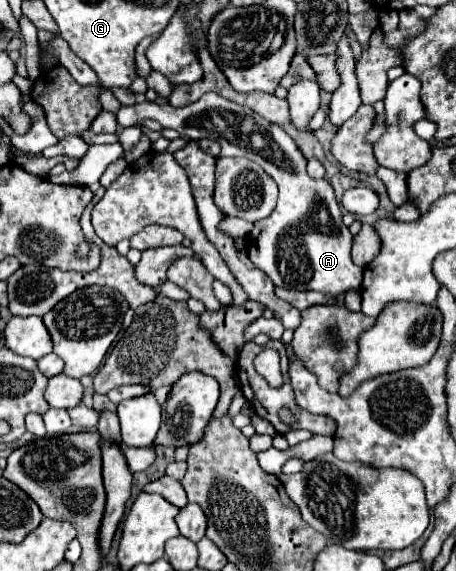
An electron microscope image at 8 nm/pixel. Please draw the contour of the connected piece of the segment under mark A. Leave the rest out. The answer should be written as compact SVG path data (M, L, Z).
M213 92L203 94L203 98L199 98L195 104L189 104L185 108L173 108L171 104L157 104L157 102L141 102L141 104L133 104L133 106L121 106L117 112L117 120L119 120L121 128L135 126L143 118L159 120L159 124L163 128L173 128L183 138L189 138L189 140L201 140L201 138L217 140L221 146L221 152L217 158L221 158L221 156L245 156L249 160L255 160L277 182L277 186L279 186L277 208L273 210L273 214L269 218L255 222L253 230L249 232L249 242L245 240L249 260L259 270L263 270L275 286L289 288L289 290L315 290L315 292L323 292L331 298L339 298L351 286L361 286L363 268L355 266L351 260L353 236L351 236L349 228L341 222L341 210L337 206L333 186L327 180L313 180L305 172L307 160L285 130L281 130L277 124L263 120L261 116L257 116L247 106L225 100L223 96L213 94Z

